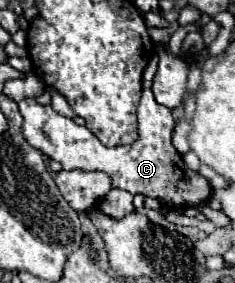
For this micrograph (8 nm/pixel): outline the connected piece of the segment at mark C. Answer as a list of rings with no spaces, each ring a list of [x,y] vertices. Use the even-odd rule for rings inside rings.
[[[152,60],[144,70],[144,90],[140,102],[140,138],[130,146],[104,146],[86,126],[78,126],[74,120],[58,114],[52,106],[38,104],[36,96],[24,98],[18,108],[24,118],[22,132],[30,146],[38,148],[48,158],[62,162],[64,170],[102,170],[112,176],[116,188],[128,190],[132,194],[156,196],[170,206],[198,206],[210,198],[210,184],[204,176],[192,172],[182,162],[182,156],[172,146],[172,114],[170,108],[158,104],[150,92],[150,82],[154,78],[158,62]]]

